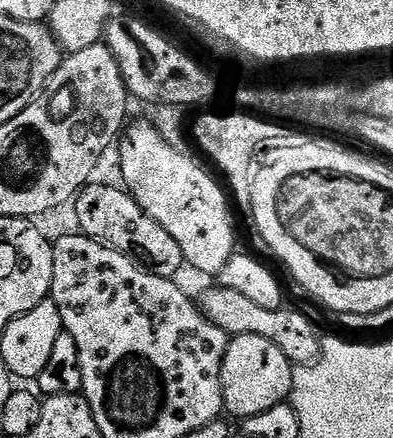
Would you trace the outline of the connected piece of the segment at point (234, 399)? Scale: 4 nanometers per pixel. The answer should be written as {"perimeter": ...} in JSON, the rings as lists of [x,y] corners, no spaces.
{"perimeter":[[[234,336],[230,339],[229,349],[221,367],[221,389],[223,390],[224,411],[238,416],[242,421],[255,414],[263,414],[263,410],[271,410],[271,406],[279,406],[290,399],[293,390],[294,365],[279,350],[275,342],[262,336]]]}

